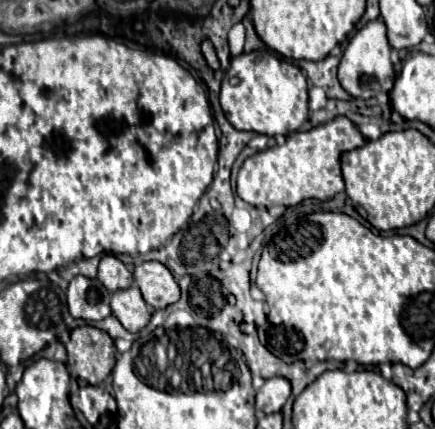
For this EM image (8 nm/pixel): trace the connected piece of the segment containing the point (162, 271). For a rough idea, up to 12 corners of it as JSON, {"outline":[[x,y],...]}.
{"outline":[[160,261],[136,265],[134,279],[152,309],[180,299],[176,279]]}

